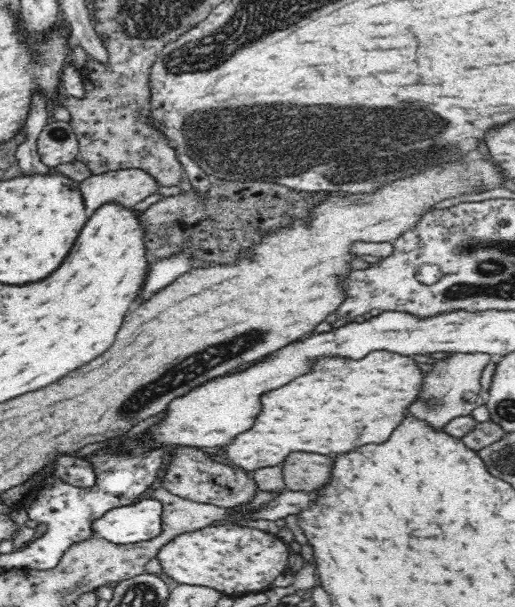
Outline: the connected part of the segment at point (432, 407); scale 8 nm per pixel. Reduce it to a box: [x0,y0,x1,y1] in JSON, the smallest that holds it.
[409,352,491,428]

